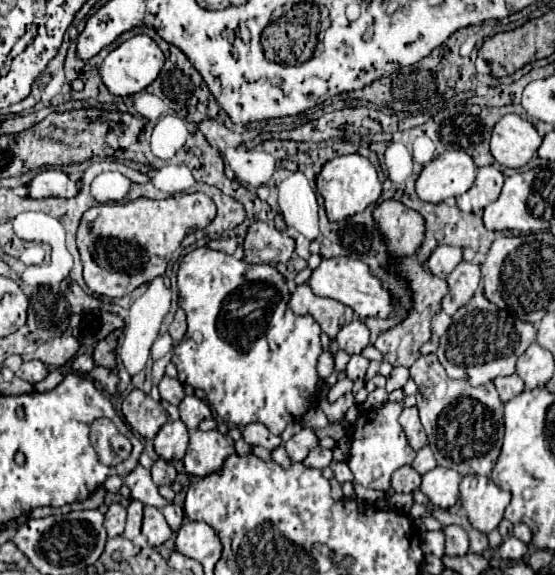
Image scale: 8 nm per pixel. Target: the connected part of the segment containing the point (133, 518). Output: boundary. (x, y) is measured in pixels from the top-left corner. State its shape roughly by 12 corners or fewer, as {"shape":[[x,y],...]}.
{"shape":[[132,500],[124,536],[134,540],[142,526],[142,504]]}

